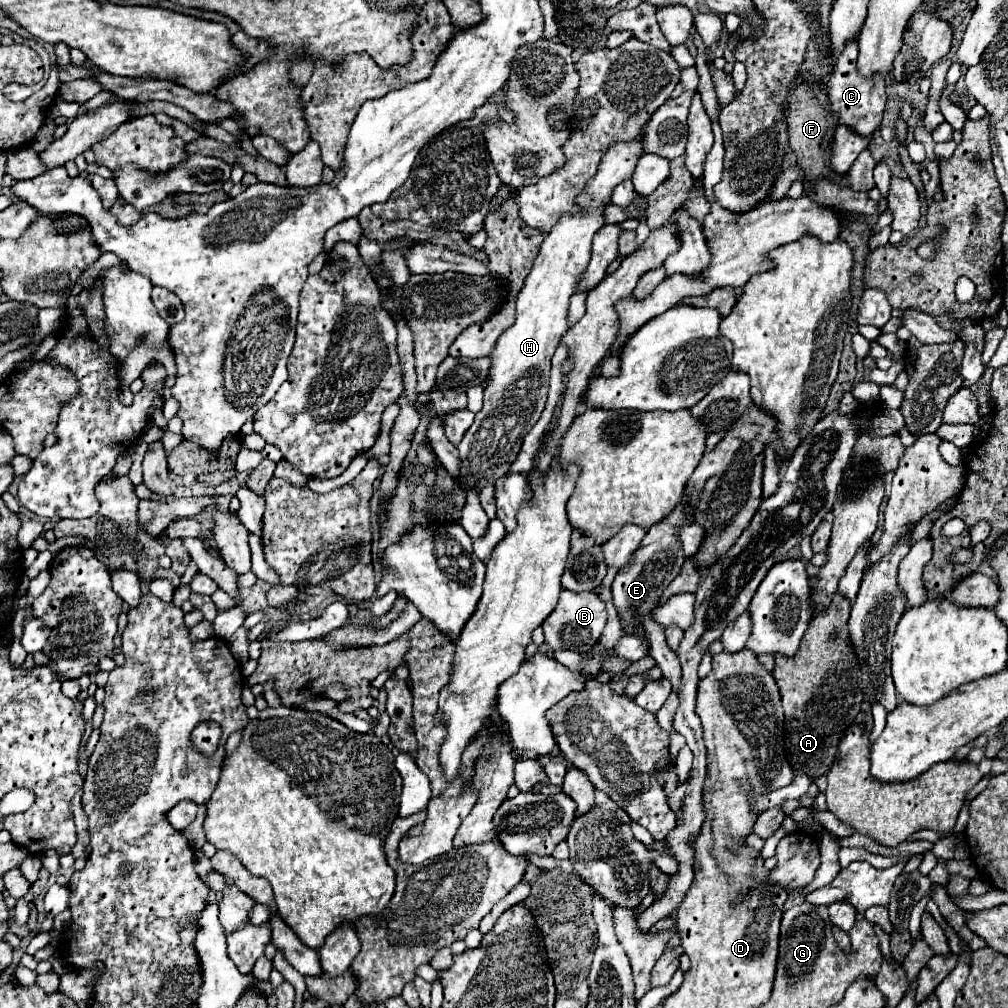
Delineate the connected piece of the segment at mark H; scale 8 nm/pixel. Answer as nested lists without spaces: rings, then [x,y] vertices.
[[[641,136],[631,138],[629,142],[615,142],[601,158],[597,174],[589,178],[585,194],[577,198],[581,210],[577,214],[565,214],[557,226],[545,234],[545,242],[533,264],[533,270],[529,272],[525,286],[517,296],[517,320],[501,334],[497,346],[489,354],[491,376],[485,384],[485,406],[475,414],[473,426],[457,446],[461,454],[459,482],[463,482],[465,490],[481,490],[507,474],[509,466],[515,462],[521,450],[523,438],[541,418],[547,402],[551,358],[565,330],[569,330],[569,298],[577,292],[577,282],[589,264],[591,240],[597,230],[605,226],[603,212],[611,204],[613,190],[621,182],[631,180],[633,170],[643,154]]]

